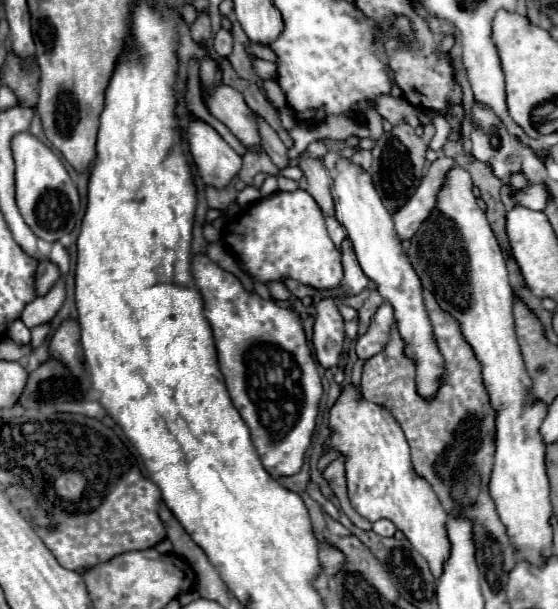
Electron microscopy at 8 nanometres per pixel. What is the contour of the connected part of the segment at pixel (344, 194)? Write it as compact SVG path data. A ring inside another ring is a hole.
M338 158L334 166L332 198L334 198L336 218L348 230L348 238L354 244L356 258L364 274L378 286L380 294L394 306L394 318L398 322L398 330L404 342L408 344L406 354L416 358L418 362L418 370L416 370L418 394L422 394L422 398L432 398L434 392L438 390L438 378L442 376L444 362L442 356L438 354L438 348L434 346L432 326L422 302L420 278L418 274L414 274L410 262L406 262L406 252L402 250L402 244L394 234L394 222L372 184L372 176L362 166L354 164L350 158Z

